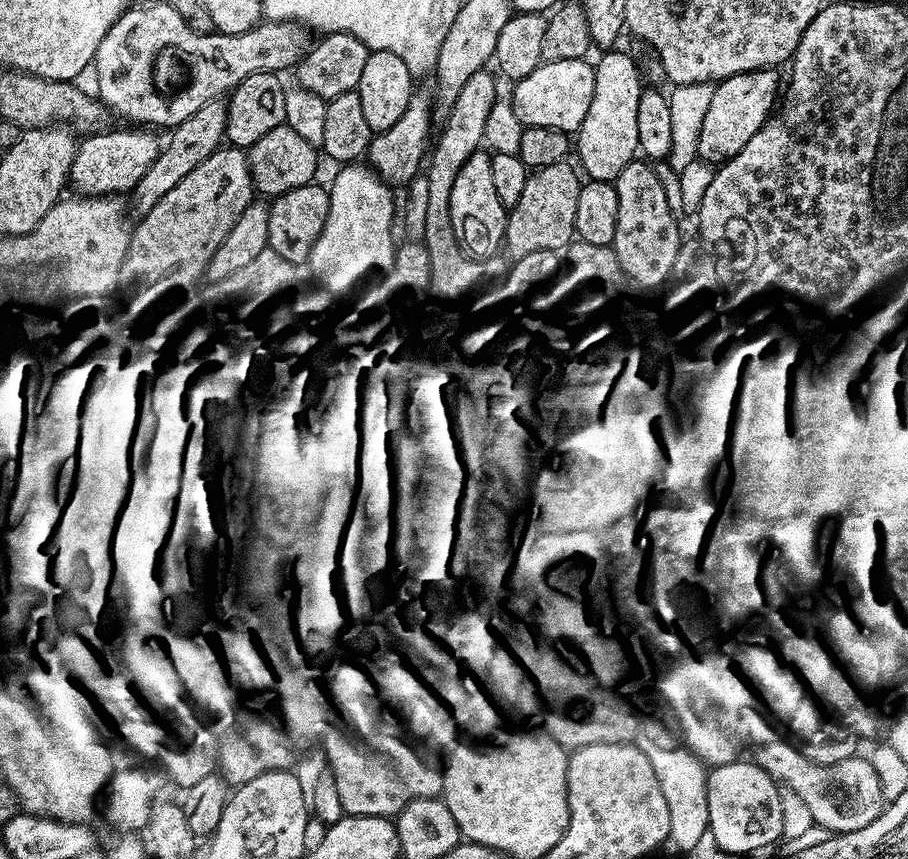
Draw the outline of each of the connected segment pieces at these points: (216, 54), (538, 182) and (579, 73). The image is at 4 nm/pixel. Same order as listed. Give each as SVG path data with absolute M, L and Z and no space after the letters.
M167 2L160 4L144 4L141 8L129 7L110 26L106 38L96 51L94 72L96 68L96 88L99 99L107 109L125 116L125 121L135 122L140 126L156 126L161 124L165 130L172 130L177 124L185 122L196 111L201 110L212 100L219 100L231 93L250 74L284 71L295 69L300 59L307 54L310 47L309 33L298 23L288 21L264 20L255 28L242 34L224 35L222 32L198 34L182 22L182 17Z
M571 163L555 164L554 166L542 166L529 171L526 178L526 186L522 189L522 198L507 213L504 226L503 247L508 248L512 258L519 258L526 254L534 254L538 250L564 250L572 243L576 236L576 215L578 214L578 194L580 193L581 177L577 169L571 168Z
M587 59L566 62L544 62L534 74L515 81L516 88L510 93L514 114L525 126L550 126L569 134L580 131L582 118L590 110L590 98L594 98L595 67Z

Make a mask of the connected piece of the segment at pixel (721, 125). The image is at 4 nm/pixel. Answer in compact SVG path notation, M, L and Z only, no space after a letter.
M761 70L759 72L743 72L742 74L734 74L730 78L719 81L712 89L712 97L710 98L710 110L706 110L699 117L700 133L696 136L696 152L695 155L699 159L713 166L719 166L724 161L737 156L742 150L742 146L746 146L746 142L750 142L750 138L754 138L754 134L758 134L760 127L768 121L769 116L773 115L774 109L778 104L778 96L776 100L776 87L781 87L782 80L775 76L775 71Z

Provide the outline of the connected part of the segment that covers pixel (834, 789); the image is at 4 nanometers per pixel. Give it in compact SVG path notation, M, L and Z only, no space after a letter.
M778 738L774 742L759 744L752 752L752 760L768 777L783 787L792 789L809 807L813 823L830 834L844 835L862 830L878 818L886 807L881 780L872 762L862 756L851 756L840 763L811 763L802 755L795 743Z

